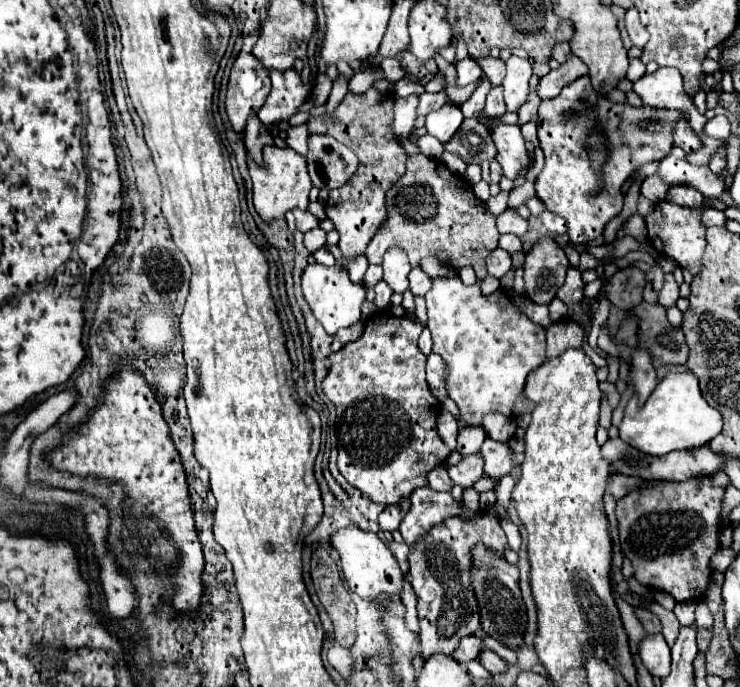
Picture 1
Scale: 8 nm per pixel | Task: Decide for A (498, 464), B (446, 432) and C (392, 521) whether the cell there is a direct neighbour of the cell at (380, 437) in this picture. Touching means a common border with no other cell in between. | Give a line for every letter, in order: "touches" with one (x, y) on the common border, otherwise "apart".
A: apart
B: touches (438, 432)
C: touches (397, 501)

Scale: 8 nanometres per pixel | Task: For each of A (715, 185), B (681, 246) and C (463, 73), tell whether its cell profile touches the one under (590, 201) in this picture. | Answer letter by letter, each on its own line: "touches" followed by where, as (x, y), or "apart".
A: touches (668, 154)
B: apart
C: apart

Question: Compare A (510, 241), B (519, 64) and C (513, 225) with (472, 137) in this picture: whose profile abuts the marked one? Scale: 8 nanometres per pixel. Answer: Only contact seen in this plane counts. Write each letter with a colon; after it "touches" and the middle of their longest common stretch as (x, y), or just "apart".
A: apart
B: apart
C: apart

